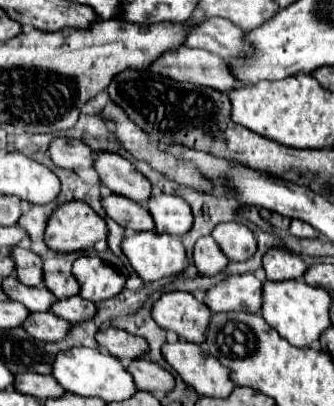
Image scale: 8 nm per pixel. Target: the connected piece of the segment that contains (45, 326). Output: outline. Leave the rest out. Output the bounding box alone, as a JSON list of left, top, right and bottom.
[22,312,70,342]

